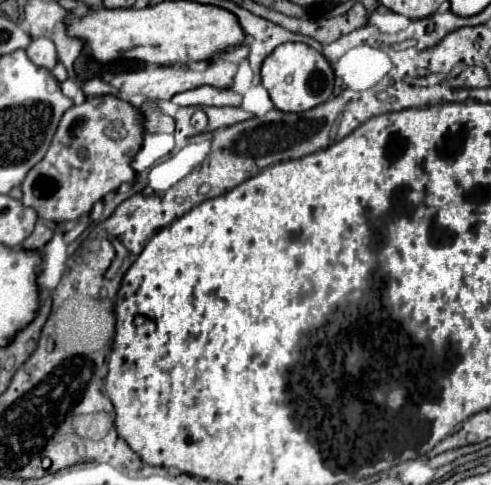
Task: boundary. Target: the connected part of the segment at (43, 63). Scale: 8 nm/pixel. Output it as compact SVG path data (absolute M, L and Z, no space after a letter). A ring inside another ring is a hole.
M38 37L32 39L32 43L26 49L28 59L38 65L38 67L46 67L46 69L54 69L54 65L58 63L58 55L54 49L54 43L46 37Z

